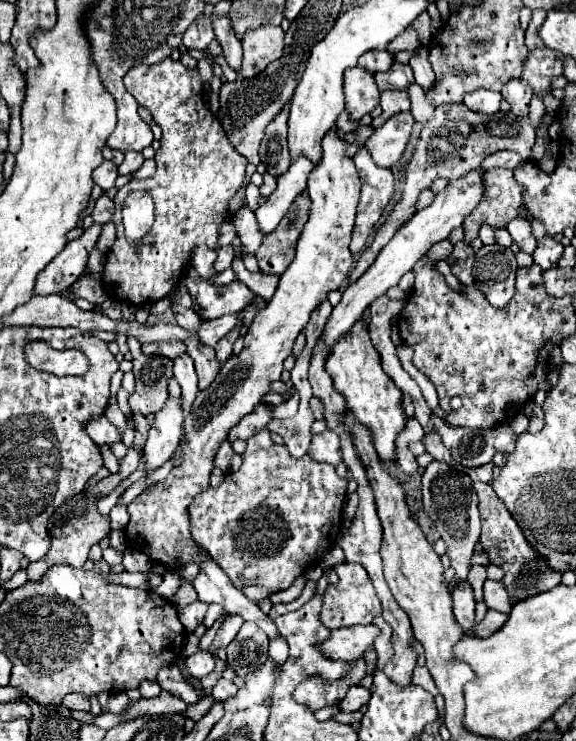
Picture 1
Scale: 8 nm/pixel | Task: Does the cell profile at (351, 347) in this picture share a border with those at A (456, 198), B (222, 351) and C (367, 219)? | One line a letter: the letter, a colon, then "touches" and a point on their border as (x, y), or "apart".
A: touches (346, 333)
B: apart
C: apart

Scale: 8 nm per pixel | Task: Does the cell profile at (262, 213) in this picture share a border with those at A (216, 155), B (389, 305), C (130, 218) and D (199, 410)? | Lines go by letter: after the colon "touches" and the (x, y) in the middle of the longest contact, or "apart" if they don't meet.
A: apart
B: apart
C: apart
D: touches (307, 179)

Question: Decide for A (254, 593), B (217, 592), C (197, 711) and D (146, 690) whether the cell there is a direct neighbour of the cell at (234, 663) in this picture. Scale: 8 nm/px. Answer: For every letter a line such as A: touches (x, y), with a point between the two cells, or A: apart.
A: apart
B: touches (259, 627)
C: apart
D: apart

